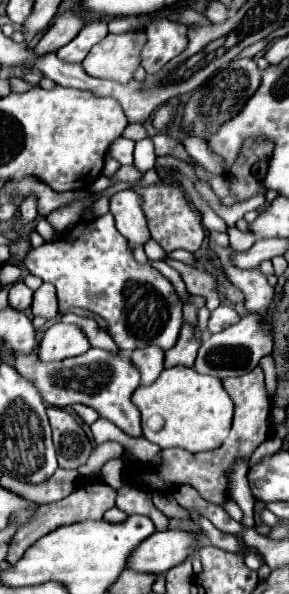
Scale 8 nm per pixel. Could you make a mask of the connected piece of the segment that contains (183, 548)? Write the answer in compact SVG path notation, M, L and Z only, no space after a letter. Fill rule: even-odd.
M184 529L156 531L152 537L142 541L130 555L128 567L144 573L166 573L180 565L198 549L194 533Z

